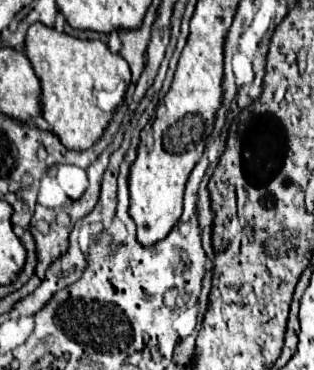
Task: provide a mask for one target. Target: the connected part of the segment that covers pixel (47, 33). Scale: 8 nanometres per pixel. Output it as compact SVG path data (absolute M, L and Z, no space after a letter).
M33 23L29 27L25 51L35 75L41 79L43 117L53 127L59 141L71 151L85 151L93 147L113 119L113 113L105 113L97 107L97 97L93 95L93 71L107 71L107 65L121 65L123 71L129 71L127 61L121 55L111 53L101 41L81 41L43 23Z

